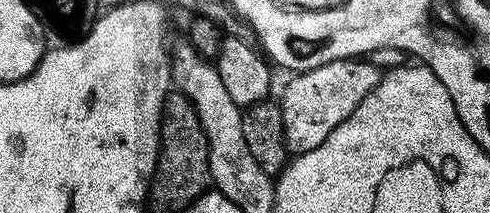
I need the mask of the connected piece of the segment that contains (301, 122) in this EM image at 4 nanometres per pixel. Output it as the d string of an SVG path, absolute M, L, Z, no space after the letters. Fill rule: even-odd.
M363 58L334 60L308 72L294 73L290 77L291 81L283 88L283 97L279 96L277 100L284 123L284 142L288 153L317 150L317 146L321 146L321 142L325 142L325 138L329 138L329 134L333 134L333 130L337 130L337 126L341 126L341 122L345 122L345 118L349 118L349 114L353 114L353 110L357 110L361 102L365 102L367 95L379 84L380 75L380 68Z

